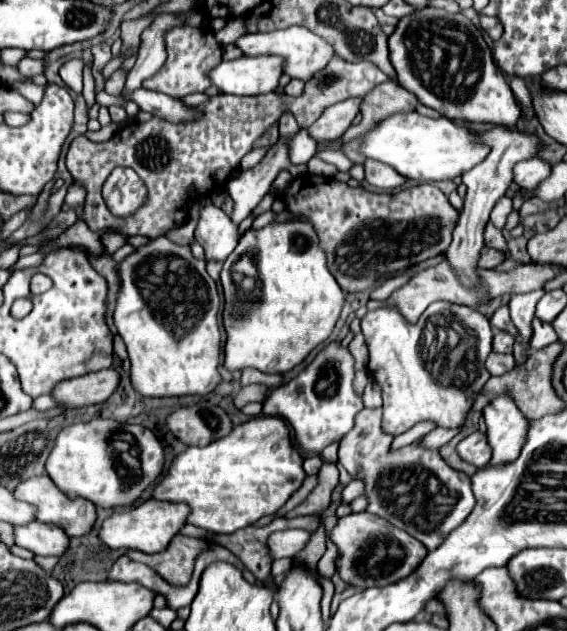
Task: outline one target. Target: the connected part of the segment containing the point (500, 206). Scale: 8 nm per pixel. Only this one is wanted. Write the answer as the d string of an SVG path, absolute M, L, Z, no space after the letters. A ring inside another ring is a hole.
M503 196L503 198L495 204L495 208L493 208L493 212L491 212L491 218L489 218L489 220L491 220L499 230L503 230L503 226L505 226L505 222L507 222L509 212L511 212L511 200Z

